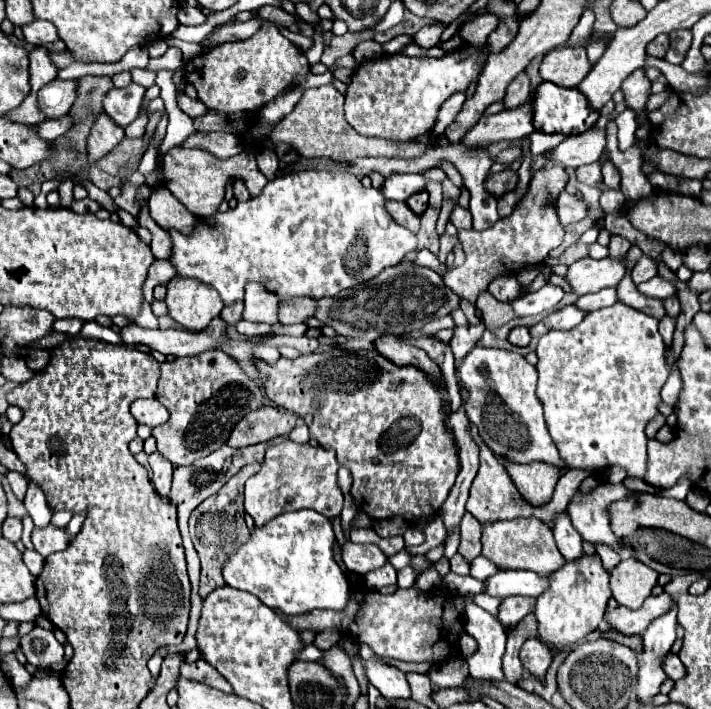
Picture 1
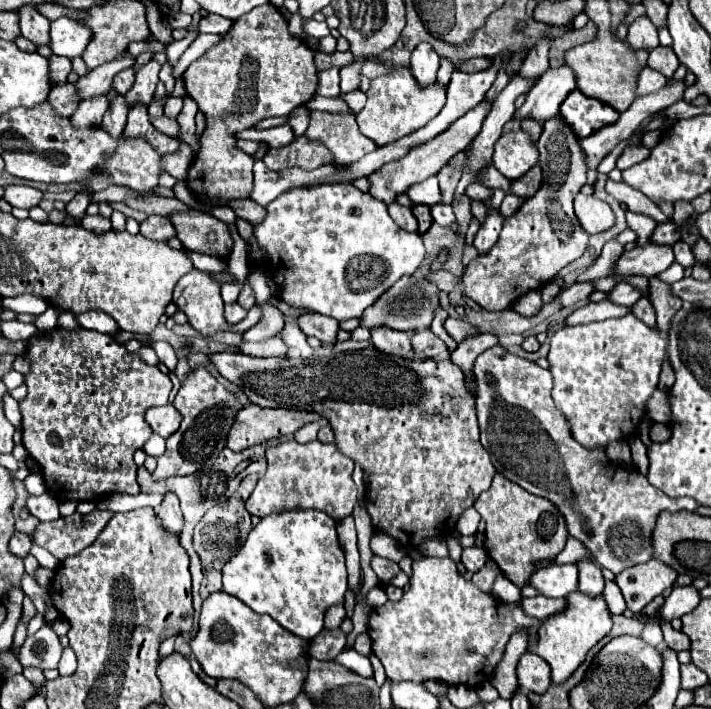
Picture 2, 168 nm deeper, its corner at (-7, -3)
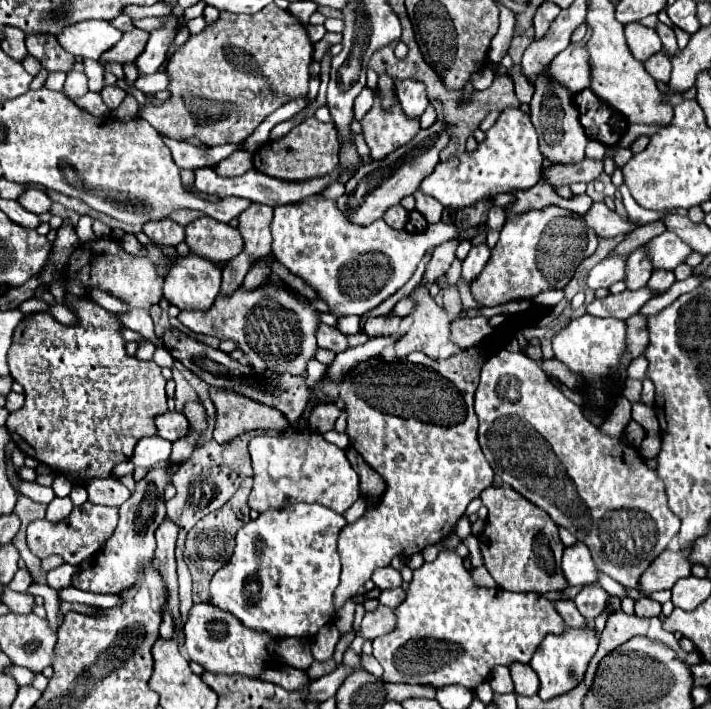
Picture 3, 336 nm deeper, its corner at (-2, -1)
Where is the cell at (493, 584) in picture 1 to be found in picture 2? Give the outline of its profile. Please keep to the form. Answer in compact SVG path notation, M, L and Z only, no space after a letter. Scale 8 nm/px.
M551 564L535 572L529 580L529 586L537 588L543 596L561 598L577 590L579 570L577 564Z

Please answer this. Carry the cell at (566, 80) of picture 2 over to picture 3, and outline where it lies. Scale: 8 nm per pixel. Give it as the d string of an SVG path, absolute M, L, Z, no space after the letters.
M568 46L564 52L560 52L548 68L548 78L554 82L560 82L566 90L576 94L578 90L588 88L590 84L590 66L588 66L588 54L582 46Z

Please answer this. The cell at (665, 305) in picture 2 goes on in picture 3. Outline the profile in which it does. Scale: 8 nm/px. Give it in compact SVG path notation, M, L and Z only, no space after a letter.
M654 270L652 276L650 276L650 280L648 280L648 286L650 286L652 292L664 294L664 292L670 290L670 286L674 282L676 282L676 278L674 278L674 274L670 270Z

